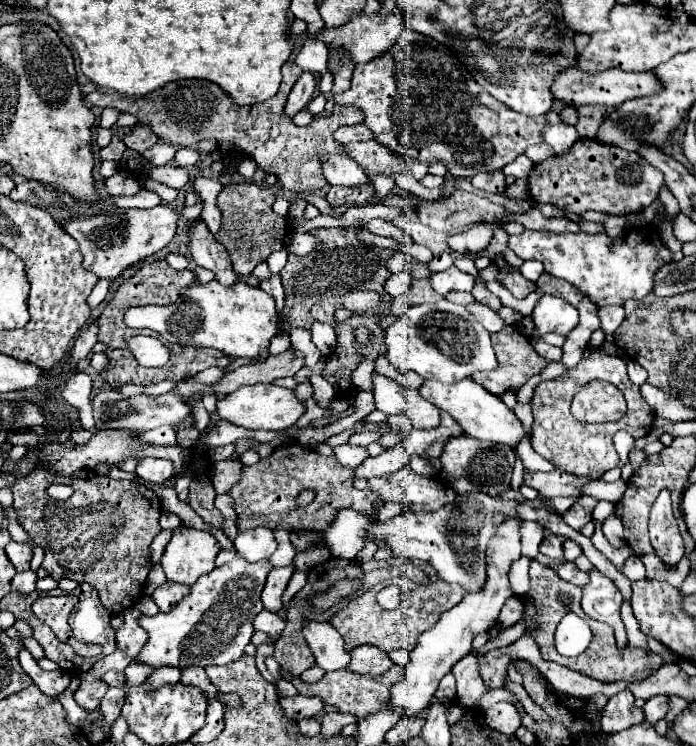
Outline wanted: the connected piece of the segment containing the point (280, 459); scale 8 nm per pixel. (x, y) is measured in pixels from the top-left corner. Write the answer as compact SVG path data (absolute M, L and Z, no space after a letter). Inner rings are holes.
M301 443L281 445L259 463L243 467L241 481L229 491L235 499L239 529L266 527L271 530L321 531L340 508L357 509L371 515L375 511L373 503L377 501L377 495L373 491L359 491L353 487L351 475L353 469L339 465L333 455L321 457L317 451ZM301 489L315 489L315 501L303 507L297 506L295 497Z

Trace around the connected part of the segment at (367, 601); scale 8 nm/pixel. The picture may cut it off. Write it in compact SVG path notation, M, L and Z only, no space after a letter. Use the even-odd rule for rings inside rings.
M429 564L418 565L418 567L427 574L427 579L429 579L425 585L417 585L415 581L411 581L407 577L389 577L389 579L373 585L371 589L363 591L361 595L355 595L353 599L349 599L347 605L329 619L329 623L341 633L347 651L351 651L353 647L359 647L359 645L375 645L375 647L381 647L381 651L393 651L399 647L413 651L417 637L423 631L427 631L429 627L433 627L433 623L437 623L437 619L443 611L451 609L455 603L459 603L465 597L465 591L459 585L445 587L445 583L439 581L439 576ZM387 585L397 585L403 591L401 603L393 611L381 609L375 601L375 595Z

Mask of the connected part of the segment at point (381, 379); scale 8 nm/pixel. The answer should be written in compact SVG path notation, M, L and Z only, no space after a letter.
M373 373L373 397L375 409L385 415L405 415L411 419L413 427L437 427L439 425L439 409L423 399L419 391L409 391L401 387L395 379Z

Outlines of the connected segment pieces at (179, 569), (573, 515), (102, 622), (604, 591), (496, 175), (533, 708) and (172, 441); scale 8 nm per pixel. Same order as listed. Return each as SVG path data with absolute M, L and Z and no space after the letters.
M193 527L175 529L161 557L161 567L167 581L191 587L201 575L215 567L219 551L221 545L209 531L197 531Z
M579 497L579 501L563 513L563 521L569 527L579 531L585 523L591 521L591 513L593 513L595 505L597 505L597 499L593 499L593 497Z
M79 583L79 587L72 593L79 597L79 603L69 617L70 620L74 620L75 639L83 643L97 643L107 655L113 653L117 647L113 637L111 641L105 639L105 635L115 635L110 626L111 614L101 605L97 591L87 583Z
M599 569L589 571L589 583L583 587L583 611L615 629L618 647L627 644L627 633L623 629L623 621L619 617L619 607L623 603L623 595L617 585L603 575Z
M485 171L471 177L471 183L475 189L487 191L487 193L503 193L505 191L505 175L503 171Z
M505 679L505 687L519 697L525 711L534 720L547 720L545 712L529 697L527 691L523 689L523 685L513 685L509 679Z
M169 425L142 432L140 437L145 442L151 442L161 446L173 446L177 443L176 431L171 430L171 426Z

